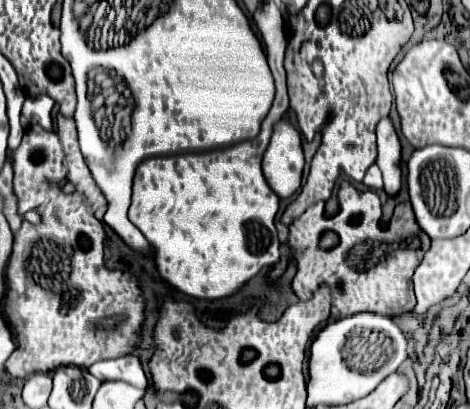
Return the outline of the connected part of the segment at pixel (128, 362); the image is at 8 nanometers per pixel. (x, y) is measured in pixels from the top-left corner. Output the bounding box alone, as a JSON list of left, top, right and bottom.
[89,354,147,388]

